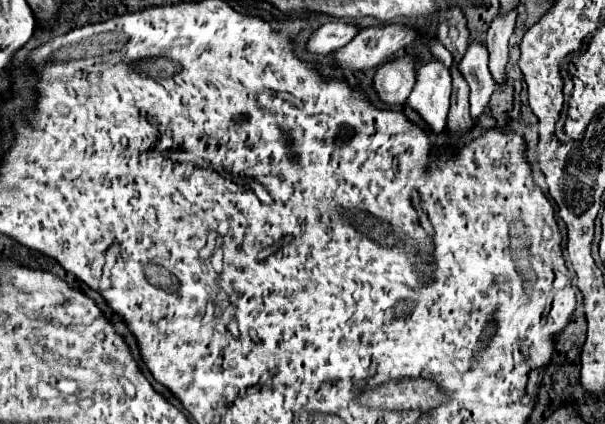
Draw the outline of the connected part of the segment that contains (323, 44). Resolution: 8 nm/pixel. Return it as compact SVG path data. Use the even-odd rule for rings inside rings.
M333 20L323 26L319 26L313 34L307 38L307 52L311 54L329 54L339 48L343 48L347 42L353 40L357 34L357 28L351 24L345 24L343 20Z

